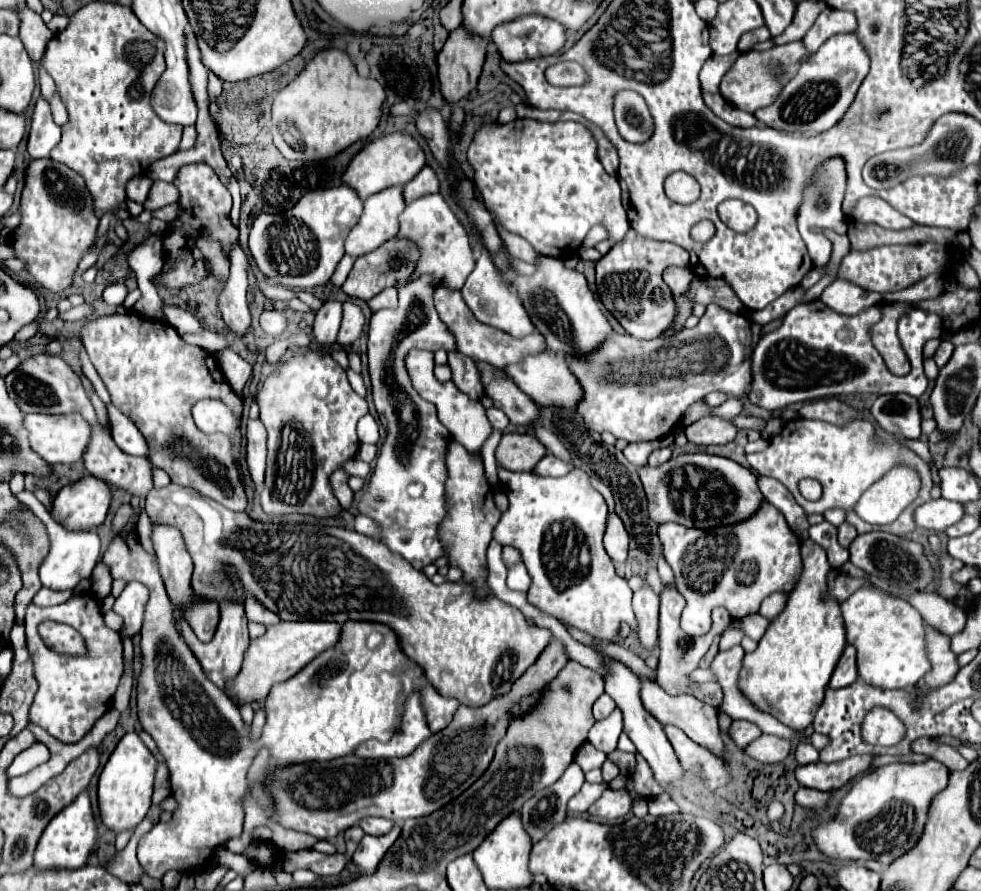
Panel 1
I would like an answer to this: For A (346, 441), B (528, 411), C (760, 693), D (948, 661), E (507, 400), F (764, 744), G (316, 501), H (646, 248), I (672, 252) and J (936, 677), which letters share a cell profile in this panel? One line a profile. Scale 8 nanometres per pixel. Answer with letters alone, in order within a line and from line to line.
A G
B E
C
D J
F
H I

